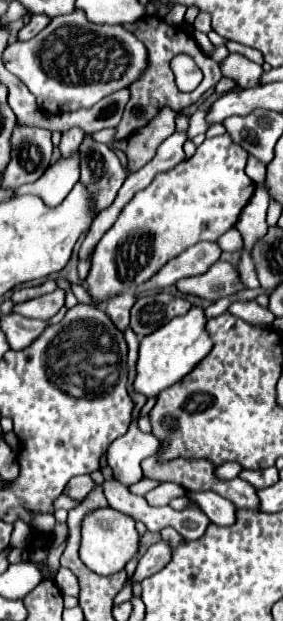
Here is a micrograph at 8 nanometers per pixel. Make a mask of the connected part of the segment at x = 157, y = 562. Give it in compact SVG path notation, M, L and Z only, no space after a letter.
M165 540L153 544L153 546L143 554L143 558L139 560L139 566L137 566L137 572L135 572L135 576L133 576L133 582L141 582L143 578L153 576L155 572L163 570L165 564L169 564L171 554L173 554L173 548L171 548Z

